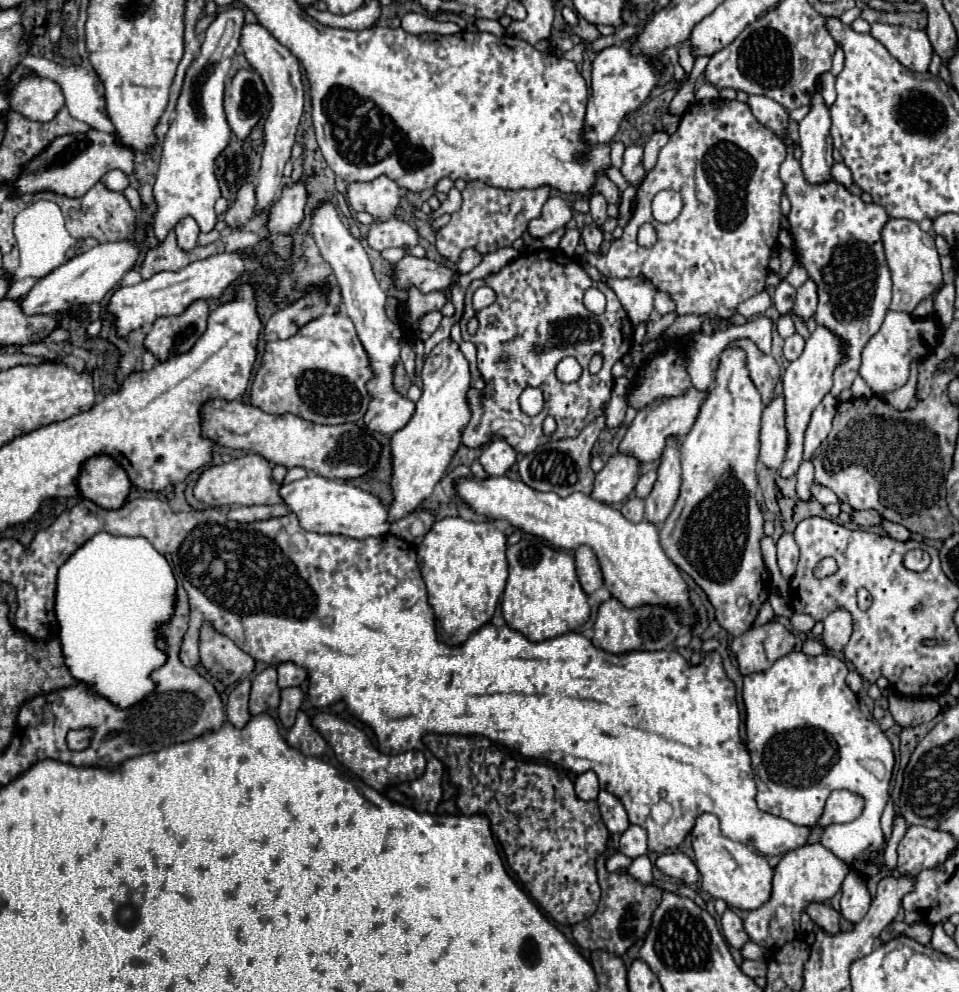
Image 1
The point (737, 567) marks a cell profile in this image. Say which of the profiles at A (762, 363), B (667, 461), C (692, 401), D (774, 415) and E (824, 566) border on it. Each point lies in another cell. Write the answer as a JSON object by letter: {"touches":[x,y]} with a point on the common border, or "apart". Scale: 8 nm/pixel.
{"A":{"touches":[748,371]},"B":{"touches":[680,484]},"C":{"touches":[696,417]},"D":{"touches":[759,434]},"E":"apart"}

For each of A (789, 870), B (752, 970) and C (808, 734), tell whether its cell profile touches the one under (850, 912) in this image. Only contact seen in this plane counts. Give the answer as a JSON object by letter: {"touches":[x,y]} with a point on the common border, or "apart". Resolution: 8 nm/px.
{"A":{"touches":[844,879]},"B":"apart","C":{"touches":[858,873]}}

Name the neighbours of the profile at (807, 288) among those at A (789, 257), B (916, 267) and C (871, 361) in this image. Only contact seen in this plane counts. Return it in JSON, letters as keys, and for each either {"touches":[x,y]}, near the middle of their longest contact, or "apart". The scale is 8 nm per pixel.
{"A":"apart","B":"apart","C":"apart"}

